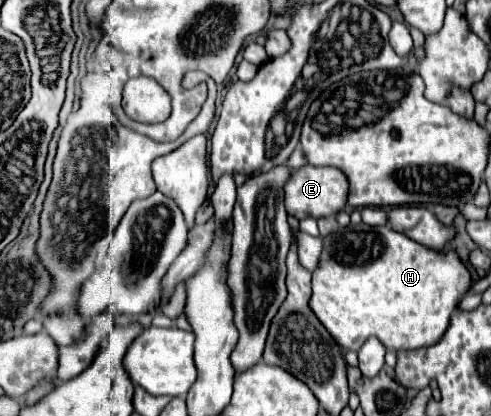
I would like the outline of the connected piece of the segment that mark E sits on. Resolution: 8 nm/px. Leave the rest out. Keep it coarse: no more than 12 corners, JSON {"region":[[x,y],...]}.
{"region":[[300,167],[286,211],[322,219],[346,207],[348,181],[334,167]]}

